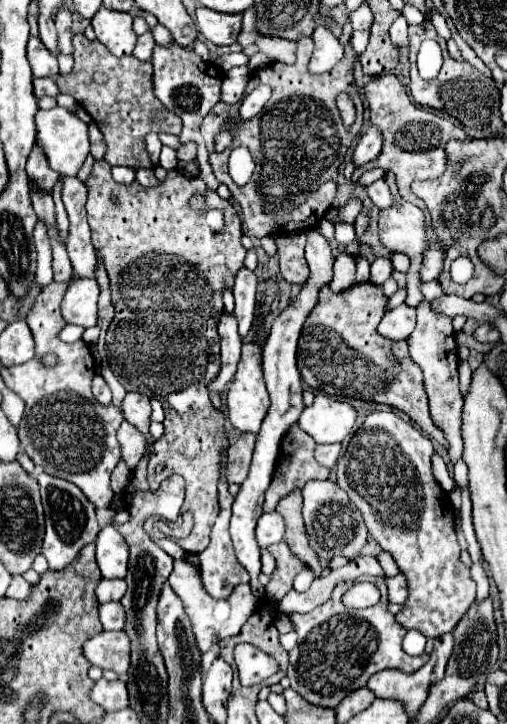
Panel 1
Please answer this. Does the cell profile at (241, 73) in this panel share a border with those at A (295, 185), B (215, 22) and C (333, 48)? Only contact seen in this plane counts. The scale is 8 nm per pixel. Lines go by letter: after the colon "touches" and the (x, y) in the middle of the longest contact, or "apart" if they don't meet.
A: touches (248, 82)
B: apart
C: apart

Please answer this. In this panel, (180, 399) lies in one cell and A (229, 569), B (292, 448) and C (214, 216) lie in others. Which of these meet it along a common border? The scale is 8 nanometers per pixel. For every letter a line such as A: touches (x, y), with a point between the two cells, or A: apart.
A: touches (218, 505)
B: apart
C: touches (223, 216)

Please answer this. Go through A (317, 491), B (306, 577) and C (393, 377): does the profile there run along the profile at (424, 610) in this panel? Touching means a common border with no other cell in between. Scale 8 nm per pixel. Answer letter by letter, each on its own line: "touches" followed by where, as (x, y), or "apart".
A: touches (354, 505)
B: apart
C: touches (421, 430)

